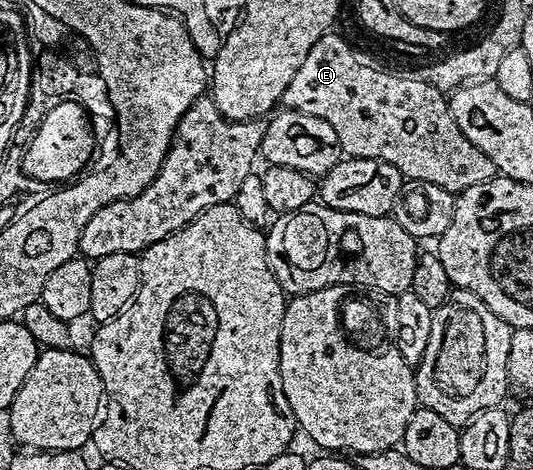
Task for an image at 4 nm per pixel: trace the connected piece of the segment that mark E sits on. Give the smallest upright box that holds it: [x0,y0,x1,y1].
[280,31,495,195]

